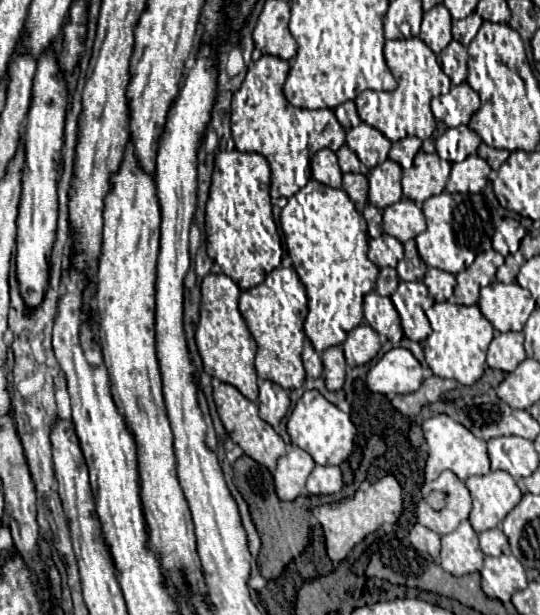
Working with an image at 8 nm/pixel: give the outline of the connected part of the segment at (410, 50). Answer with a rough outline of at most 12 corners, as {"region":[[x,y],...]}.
{"region":[[388,40],[394,92],[356,96],[362,122],[390,142],[430,138],[432,96],[450,90],[420,40]]}

